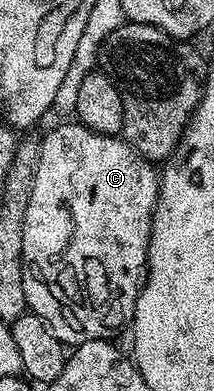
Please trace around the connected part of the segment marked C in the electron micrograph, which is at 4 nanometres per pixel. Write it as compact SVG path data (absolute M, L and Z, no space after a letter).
M59 124L52 132L47 132L43 140L38 141L39 161L33 182L33 194L29 198L29 210L25 210L25 238L23 239L23 281L25 282L25 298L27 307L35 315L40 316L53 330L53 334L62 340L64 345L74 346L90 340L106 340L114 337L118 328L126 329L135 314L139 292L147 279L147 255L151 238L151 223L159 197L160 173L156 165L146 160L126 140L119 136L106 136L89 130L84 124Z

